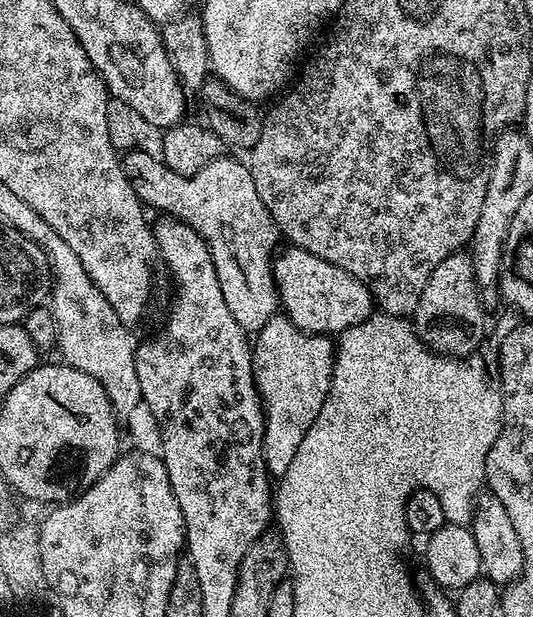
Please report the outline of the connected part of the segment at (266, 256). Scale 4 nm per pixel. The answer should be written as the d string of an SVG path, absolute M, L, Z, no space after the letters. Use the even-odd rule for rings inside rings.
M131 149L123 154L122 164L124 167L124 174L126 174L128 176L128 180L131 181L132 187L138 195L141 205L147 207L149 210L160 209L156 211L170 217L176 217L180 221L184 221L190 227L194 227L194 231L198 231L198 235L206 243L206 247L210 251L210 259L214 263L214 271L218 275L218 287L222 287L222 299L226 299L226 307L230 307L230 315L234 315L234 319L238 319L238 327L242 327L245 333L249 335L259 333L260 328L274 316L278 309L276 284L272 278L272 262L274 260L274 254L278 249L276 240L281 240L282 234L280 230L277 229L274 219L266 207L266 203L262 203L262 195L258 195L258 187L254 187L254 179L252 178L251 168L249 168L245 162L243 165L242 162L235 161L232 157L221 155L219 157L215 157L210 163L206 163L206 167L202 167L198 171L194 171L194 175L187 177L186 175L178 175L174 171L170 171L170 167L166 167L161 158L148 155L144 153L144 151L136 149Z

